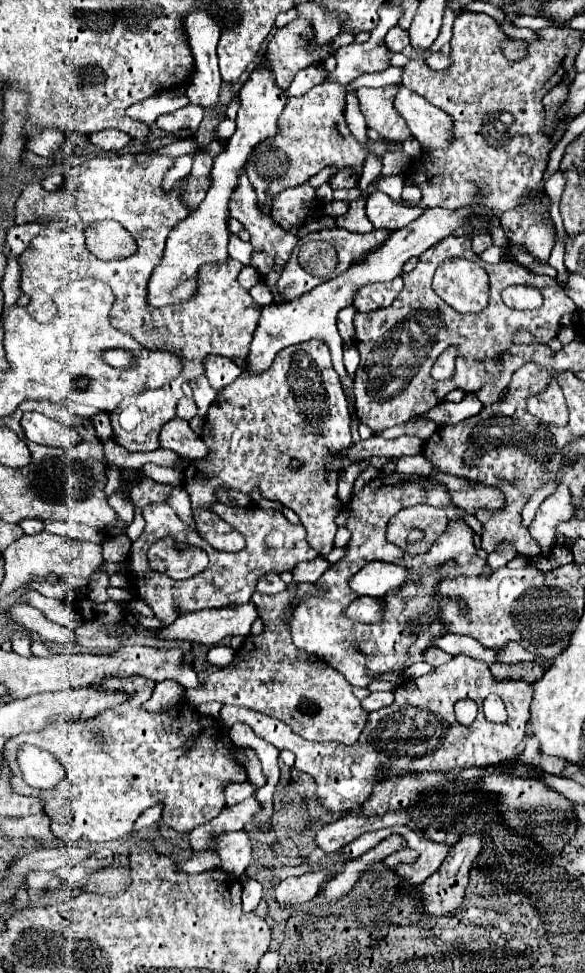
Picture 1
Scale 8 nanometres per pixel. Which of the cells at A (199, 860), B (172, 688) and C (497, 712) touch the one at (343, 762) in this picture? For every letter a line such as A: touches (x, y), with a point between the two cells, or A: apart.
A: apart
B: apart
C: touches (497, 721)

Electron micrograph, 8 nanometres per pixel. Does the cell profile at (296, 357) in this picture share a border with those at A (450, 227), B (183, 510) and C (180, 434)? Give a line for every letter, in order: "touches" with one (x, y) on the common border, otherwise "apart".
A: touches (330, 359)
B: touches (190, 504)
C: touches (203, 455)

